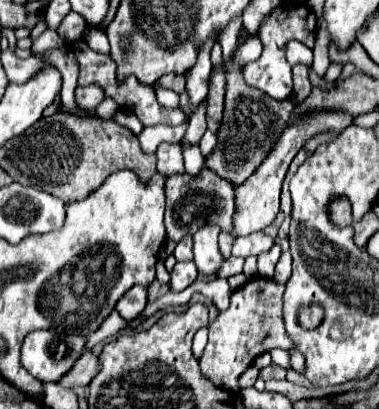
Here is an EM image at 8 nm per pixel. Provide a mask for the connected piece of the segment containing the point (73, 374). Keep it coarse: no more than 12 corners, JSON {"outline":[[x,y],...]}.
{"outline":[[85,351],[61,387],[87,387],[99,373],[99,357]]}

